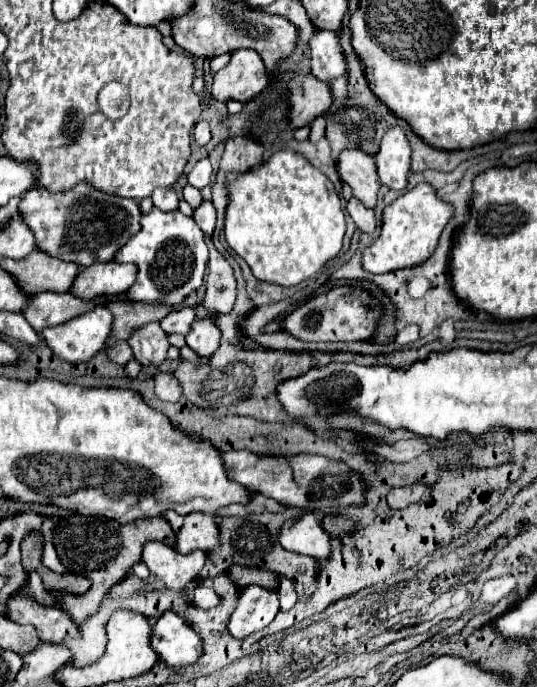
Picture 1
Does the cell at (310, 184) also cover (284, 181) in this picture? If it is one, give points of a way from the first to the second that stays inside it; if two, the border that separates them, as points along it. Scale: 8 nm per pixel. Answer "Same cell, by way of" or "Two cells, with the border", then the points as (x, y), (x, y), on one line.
Same cell, by way of (297, 182)

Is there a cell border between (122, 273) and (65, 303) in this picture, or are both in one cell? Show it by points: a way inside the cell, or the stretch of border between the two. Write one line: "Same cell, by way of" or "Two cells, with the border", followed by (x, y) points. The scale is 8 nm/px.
Two cells, with the border (70, 291), (74, 293), (74, 296), (78, 296), (78, 298), (83, 298), (84, 300), (89, 300), (101, 295), (115, 295), (122, 292), (127, 292)

